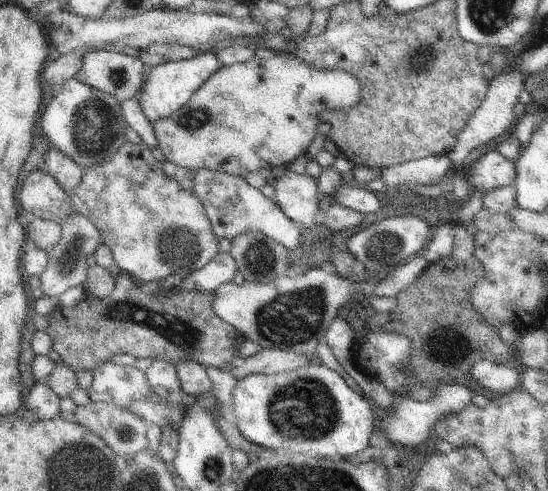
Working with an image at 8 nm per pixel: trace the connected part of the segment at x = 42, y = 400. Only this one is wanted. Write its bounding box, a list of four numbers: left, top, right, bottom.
[24,382,65,421]

